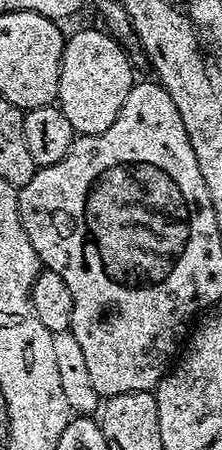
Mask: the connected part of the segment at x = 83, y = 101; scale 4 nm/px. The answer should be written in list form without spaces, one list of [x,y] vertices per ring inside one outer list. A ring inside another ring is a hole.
[[[85,28],[73,37],[70,35],[61,55],[56,103],[67,114],[74,133],[83,136],[98,136],[113,125],[135,83],[129,56],[121,49],[124,47],[109,32],[97,28]]]

